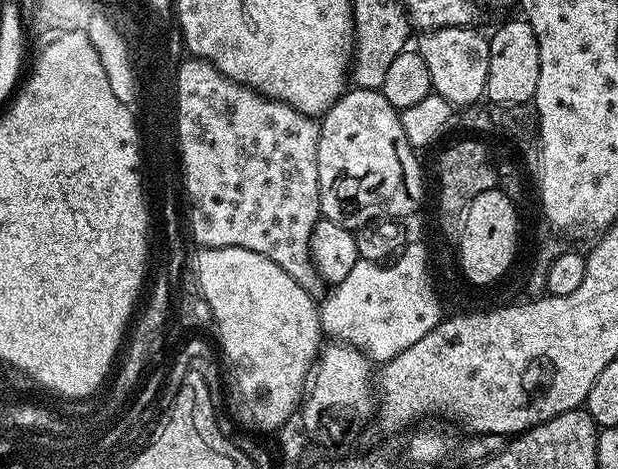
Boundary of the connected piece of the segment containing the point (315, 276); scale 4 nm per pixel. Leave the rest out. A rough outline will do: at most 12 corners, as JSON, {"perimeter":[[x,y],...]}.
{"perimeter":[[178,67],[190,231],[315,301],[319,120]]}

